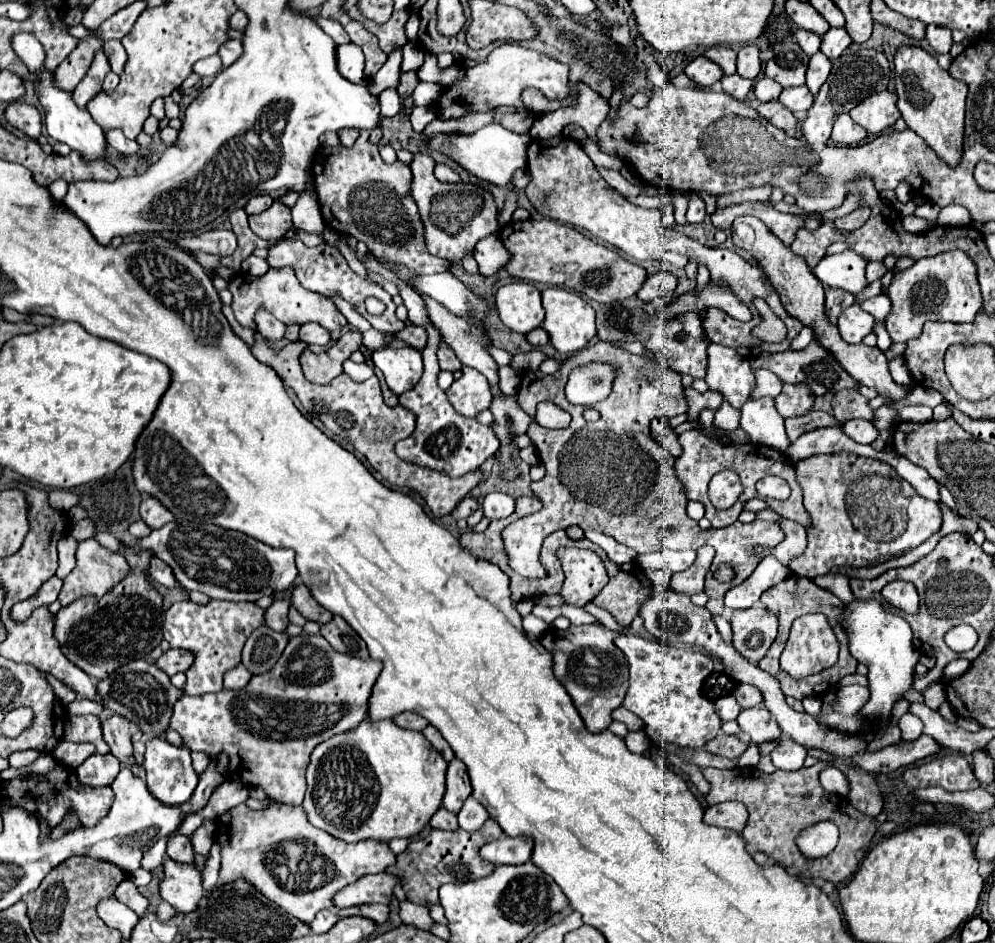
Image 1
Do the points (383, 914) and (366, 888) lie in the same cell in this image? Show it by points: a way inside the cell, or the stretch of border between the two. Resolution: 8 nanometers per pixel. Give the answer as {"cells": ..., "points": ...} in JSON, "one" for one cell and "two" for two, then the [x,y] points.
{"cells":"two","points":[[339,909],[364,904],[389,904]]}

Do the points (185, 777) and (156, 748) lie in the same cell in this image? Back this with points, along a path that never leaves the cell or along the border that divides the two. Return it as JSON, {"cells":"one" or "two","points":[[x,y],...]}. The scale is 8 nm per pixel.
{"cells":"one","points":[[162,772]]}

